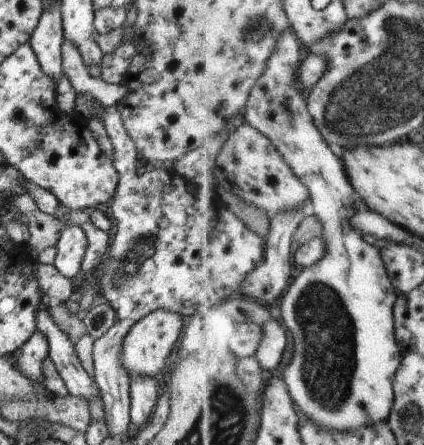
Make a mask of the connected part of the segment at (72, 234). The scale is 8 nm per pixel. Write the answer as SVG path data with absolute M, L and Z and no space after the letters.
M66 224L59 231L58 242L54 248L56 253L53 265L56 270L67 279L76 276L80 272L82 258L87 248L87 238L82 227Z

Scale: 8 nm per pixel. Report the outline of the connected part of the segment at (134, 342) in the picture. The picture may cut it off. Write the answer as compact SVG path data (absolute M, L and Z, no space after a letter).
M154 310L136 322L126 334L120 352L120 360L126 373L150 378L158 376L166 368L168 358L173 355L172 351L182 337L184 326L186 326L185 317L170 310Z

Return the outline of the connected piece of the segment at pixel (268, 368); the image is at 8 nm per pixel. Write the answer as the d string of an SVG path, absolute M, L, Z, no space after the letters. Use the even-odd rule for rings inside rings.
M279 318L264 324L262 330L264 331L264 340L262 340L260 350L255 357L260 360L262 368L269 375L270 372L276 372L282 366L282 362L286 358L286 348L288 348L290 338L288 338L288 332L284 330Z

